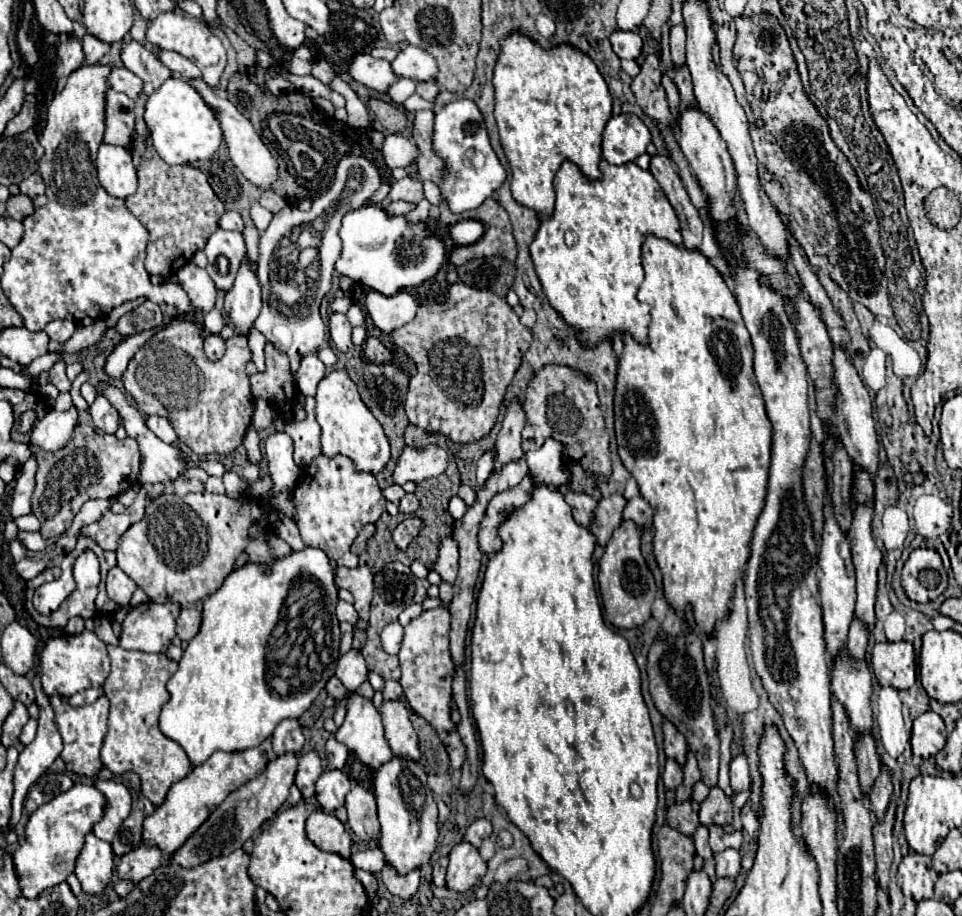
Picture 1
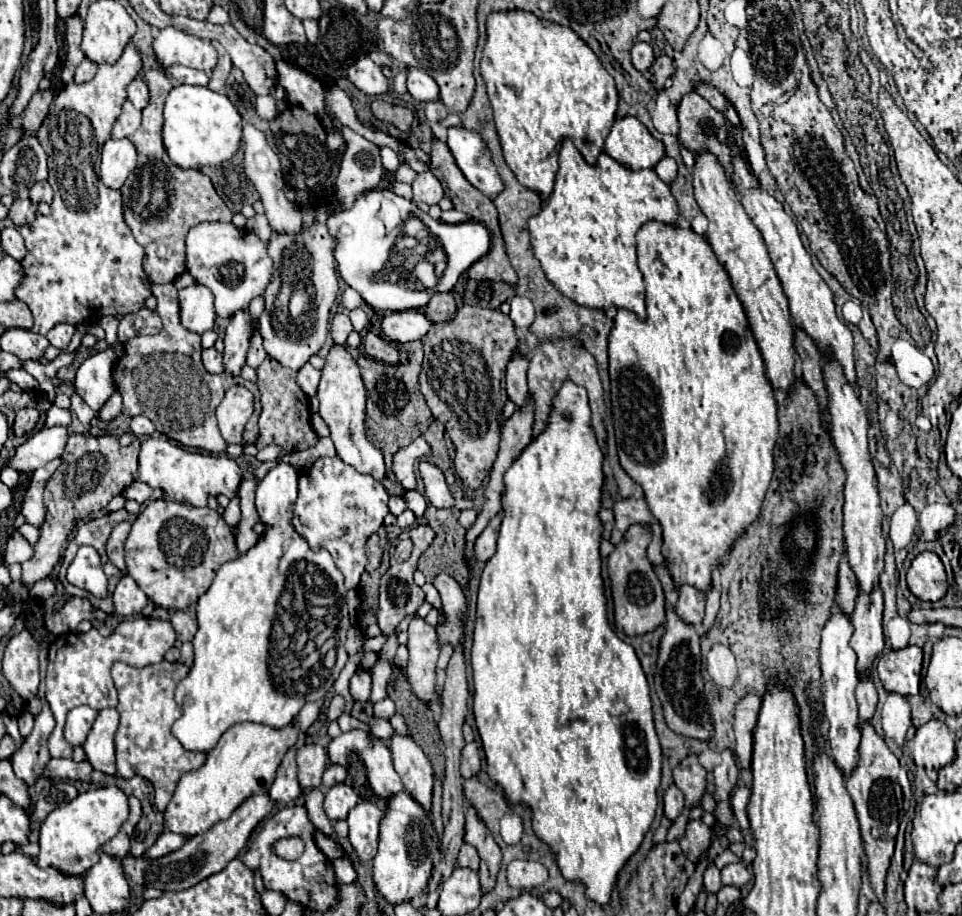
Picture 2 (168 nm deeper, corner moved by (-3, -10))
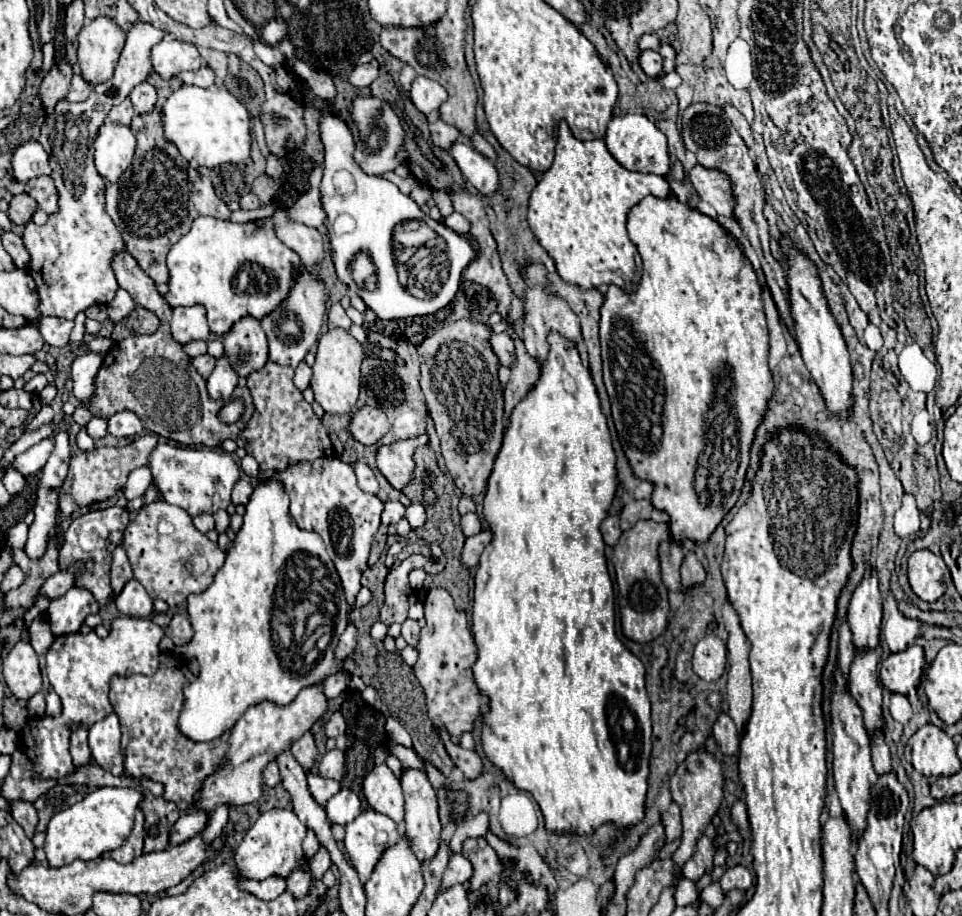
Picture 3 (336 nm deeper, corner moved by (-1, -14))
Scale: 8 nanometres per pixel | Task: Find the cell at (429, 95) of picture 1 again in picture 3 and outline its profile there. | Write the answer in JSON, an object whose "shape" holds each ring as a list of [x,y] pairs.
{"shape":[[[436,119],[430,123],[430,135],[432,135],[434,145],[438,145],[442,149],[448,149],[454,141],[458,141],[462,137],[454,125],[444,123],[442,119]]]}

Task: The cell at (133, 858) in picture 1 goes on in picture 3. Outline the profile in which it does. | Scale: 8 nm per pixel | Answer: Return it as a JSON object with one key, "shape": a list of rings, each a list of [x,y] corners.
{"shape":[[[188,811],[184,813],[172,827],[170,831],[170,845],[180,845],[196,835],[200,835],[204,831],[208,823],[208,815],[206,813],[194,813],[194,811]]]}

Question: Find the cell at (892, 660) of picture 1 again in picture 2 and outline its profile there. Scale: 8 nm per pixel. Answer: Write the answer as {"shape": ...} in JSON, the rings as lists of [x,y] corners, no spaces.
{"shape":[[[908,645],[898,651],[888,651],[880,657],[876,669],[886,691],[900,695],[918,695],[922,649]]]}

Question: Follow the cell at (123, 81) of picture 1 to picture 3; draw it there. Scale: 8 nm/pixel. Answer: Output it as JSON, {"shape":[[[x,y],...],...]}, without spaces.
{"shape":[[[140,83],[138,87],[132,89],[130,99],[136,113],[148,113],[156,105],[156,89],[150,83]]]}

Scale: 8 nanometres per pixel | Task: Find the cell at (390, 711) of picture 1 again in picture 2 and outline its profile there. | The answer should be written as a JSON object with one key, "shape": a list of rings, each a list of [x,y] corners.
{"shape":[[[392,735],[390,751],[392,751],[394,767],[404,783],[406,793],[430,813],[434,773],[432,773],[432,765],[428,757],[408,735],[406,737]]]}

